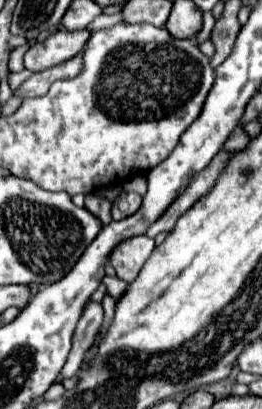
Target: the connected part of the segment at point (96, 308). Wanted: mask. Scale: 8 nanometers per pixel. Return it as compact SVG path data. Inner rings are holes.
M89 302L83 310L83 316L79 318L79 324L75 328L75 334L73 334L73 348L69 352L69 358L63 366L63 370L59 372L57 380L55 382L63 382L65 378L71 378L79 372L79 366L85 358L85 352L89 350L89 346L93 344L97 332L99 332L99 326L103 322L103 308L101 308L101 302Z

